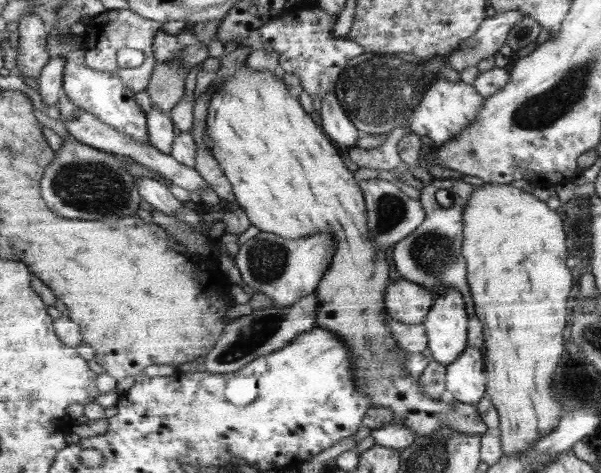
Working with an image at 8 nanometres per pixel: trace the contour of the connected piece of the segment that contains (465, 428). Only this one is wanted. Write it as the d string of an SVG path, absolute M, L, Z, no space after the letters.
M246 64L237 70L235 76L225 76L223 84L211 96L206 129L211 139L208 145L230 181L238 205L250 214L250 220L257 229L275 233L284 239L309 237L319 231L334 233L334 237L337 237L337 251L331 267L315 291L318 303L316 327L339 335L343 342L347 342L347 346L351 346L351 354L355 357L354 381L357 381L358 391L369 395L371 406L391 409L391 422L408 427L420 441L421 436L431 435L444 425L467 435L484 434L488 427L483 423L477 407L448 396L441 400L427 397L418 379L407 376L407 371L403 369L400 348L387 323L389 315L386 313L385 295L390 285L387 251L371 239L373 234L367 225L369 214L363 193L355 181L356 177L345 167L341 155L337 153L333 140L326 131L321 131L322 127L317 127L299 101L289 95L283 80L276 78L271 71L258 71Z

